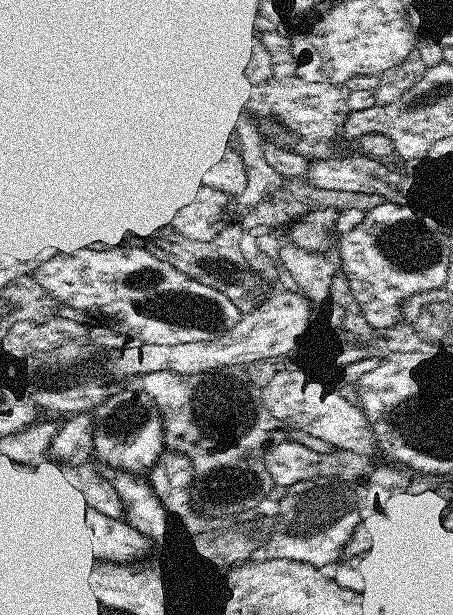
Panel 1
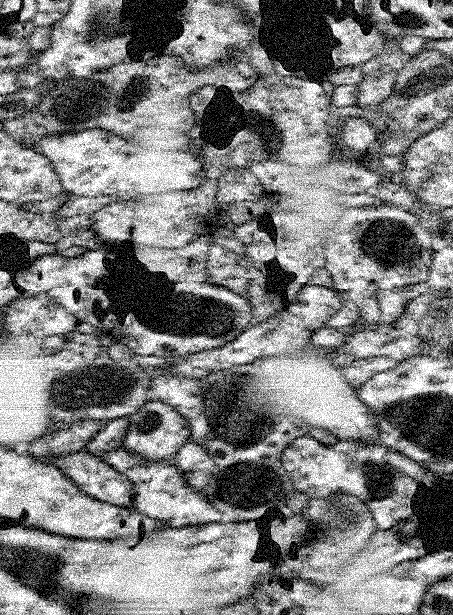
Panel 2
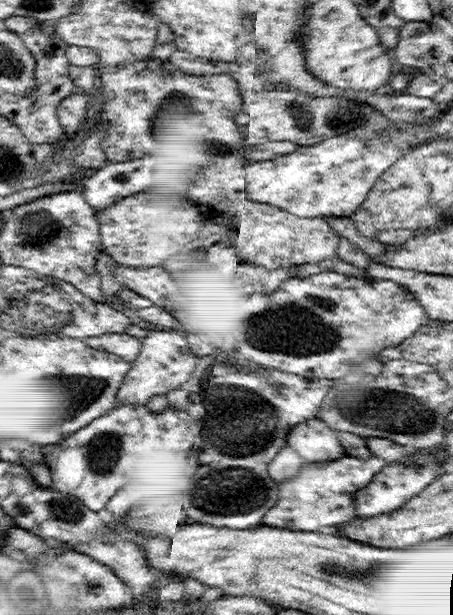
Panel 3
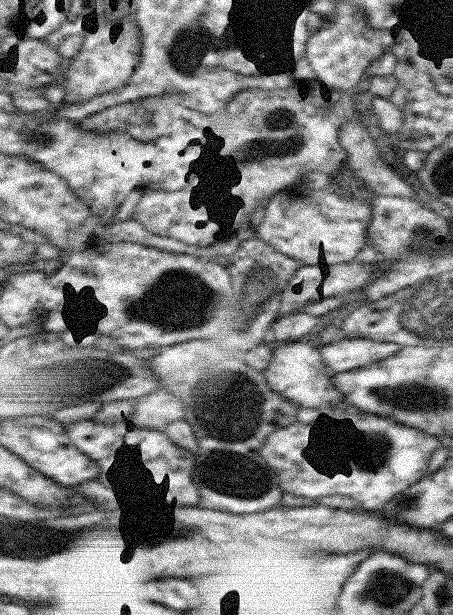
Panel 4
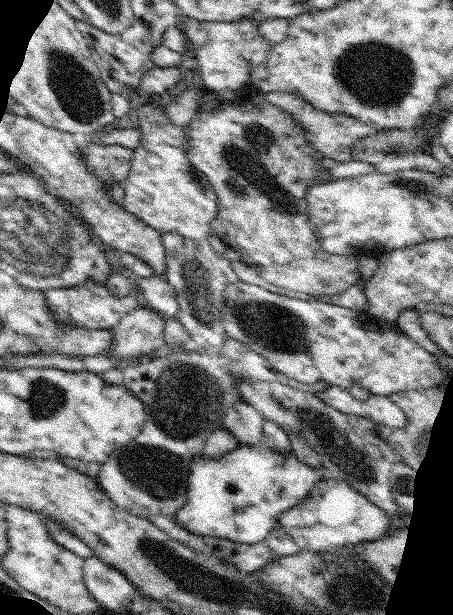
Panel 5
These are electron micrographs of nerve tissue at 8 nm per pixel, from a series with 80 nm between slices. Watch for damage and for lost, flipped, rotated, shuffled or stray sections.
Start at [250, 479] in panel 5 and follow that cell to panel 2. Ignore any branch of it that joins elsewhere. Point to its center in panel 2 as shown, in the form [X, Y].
[161, 492]

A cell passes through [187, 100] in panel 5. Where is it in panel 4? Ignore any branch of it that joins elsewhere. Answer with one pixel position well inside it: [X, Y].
[366, 162]

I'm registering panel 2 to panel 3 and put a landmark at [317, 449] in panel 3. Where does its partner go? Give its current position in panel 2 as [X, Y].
[162, 434]

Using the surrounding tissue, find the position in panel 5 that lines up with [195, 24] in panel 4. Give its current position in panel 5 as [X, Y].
[394, 51]

